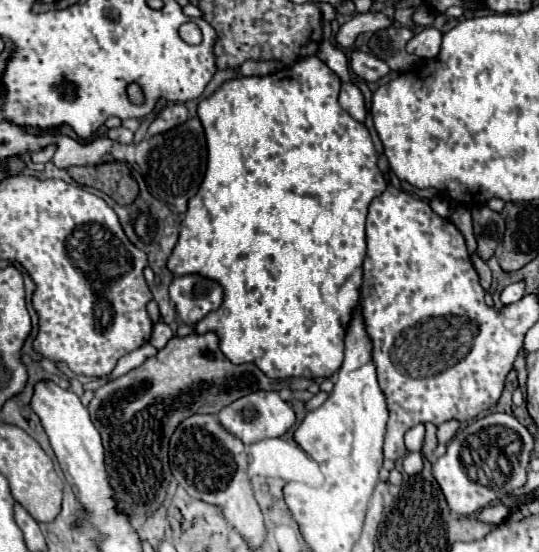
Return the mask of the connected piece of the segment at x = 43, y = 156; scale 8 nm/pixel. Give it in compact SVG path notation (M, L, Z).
M51 143L51 145L47 145L47 147L39 149L39 151L33 151L33 153L31 153L31 157L33 157L33 161L35 161L35 163L47 163L47 161L51 161L51 159L53 159L55 149L57 149L57 145L55 145L55 143Z

